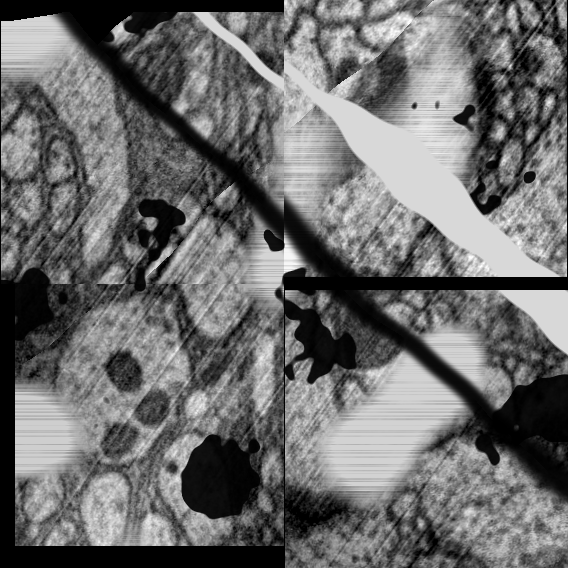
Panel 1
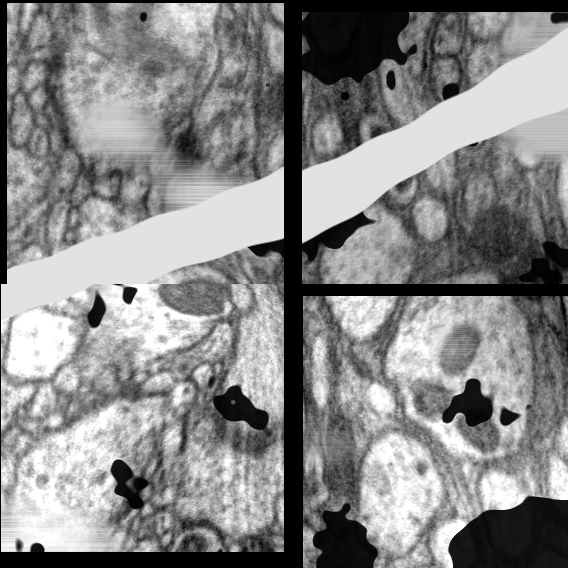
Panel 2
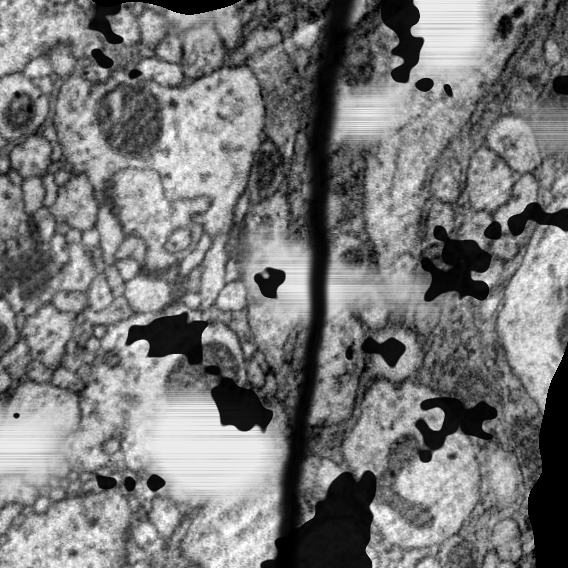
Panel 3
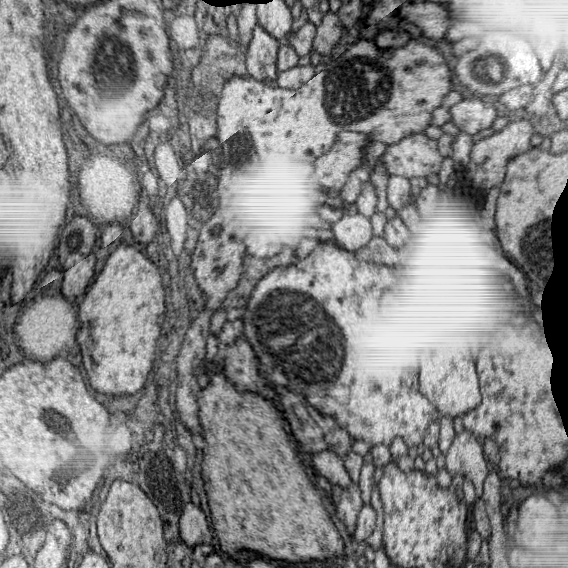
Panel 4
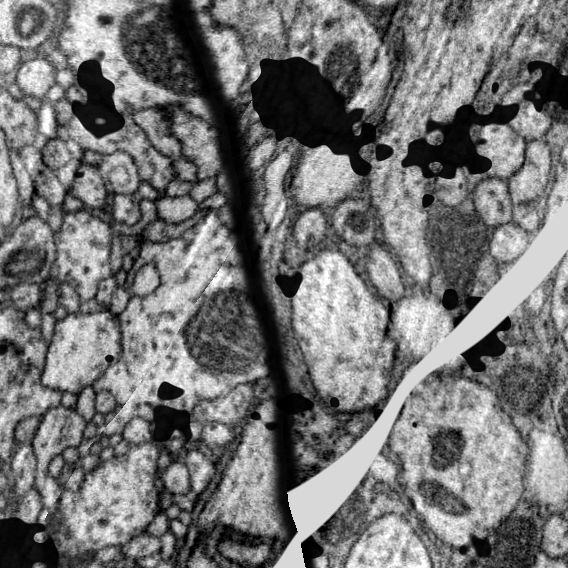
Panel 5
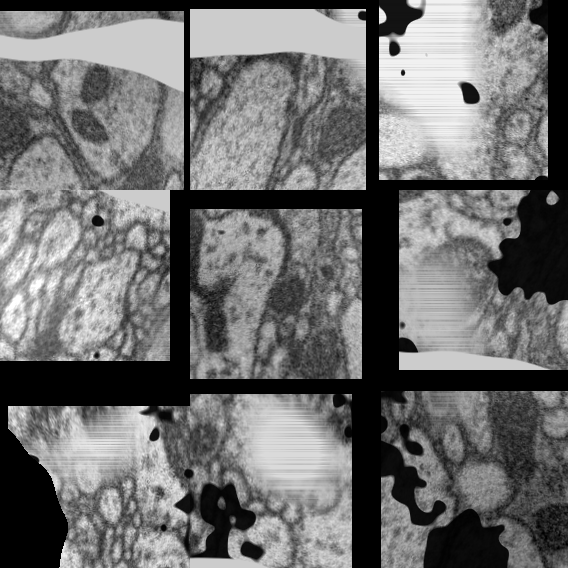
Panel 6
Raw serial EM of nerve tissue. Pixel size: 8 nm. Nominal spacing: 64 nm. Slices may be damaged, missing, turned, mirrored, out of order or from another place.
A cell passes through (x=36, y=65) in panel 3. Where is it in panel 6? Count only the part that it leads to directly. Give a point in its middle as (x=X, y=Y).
(x=167, y=439)

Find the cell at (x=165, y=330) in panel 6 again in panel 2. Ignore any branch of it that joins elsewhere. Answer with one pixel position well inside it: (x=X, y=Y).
(x=258, y=389)

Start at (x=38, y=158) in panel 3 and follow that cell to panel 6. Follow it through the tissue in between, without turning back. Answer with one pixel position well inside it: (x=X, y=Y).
(x=110, y=505)

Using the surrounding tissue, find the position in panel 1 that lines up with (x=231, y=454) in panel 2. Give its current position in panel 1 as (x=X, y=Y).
(x=333, y=534)

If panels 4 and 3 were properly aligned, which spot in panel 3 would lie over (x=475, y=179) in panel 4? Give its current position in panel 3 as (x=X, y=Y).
(x=13, y=228)

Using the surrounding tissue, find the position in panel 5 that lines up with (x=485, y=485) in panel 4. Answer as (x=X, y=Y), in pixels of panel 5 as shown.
(x=31, y=463)

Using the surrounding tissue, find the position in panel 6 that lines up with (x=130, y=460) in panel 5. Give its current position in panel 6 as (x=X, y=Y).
(x=121, y=262)

